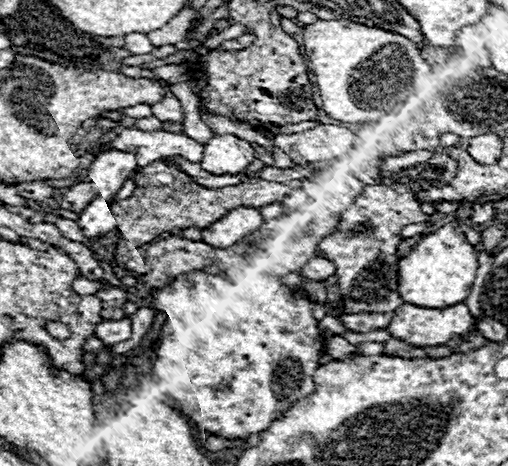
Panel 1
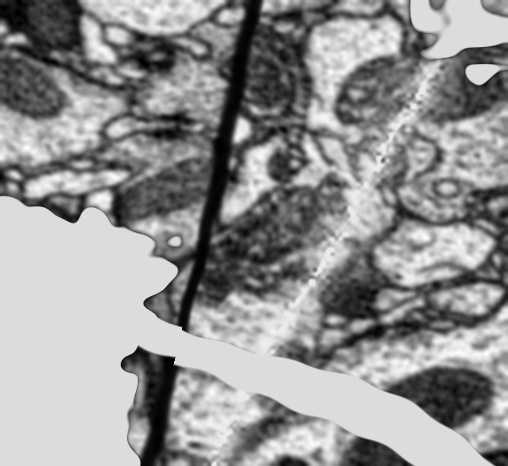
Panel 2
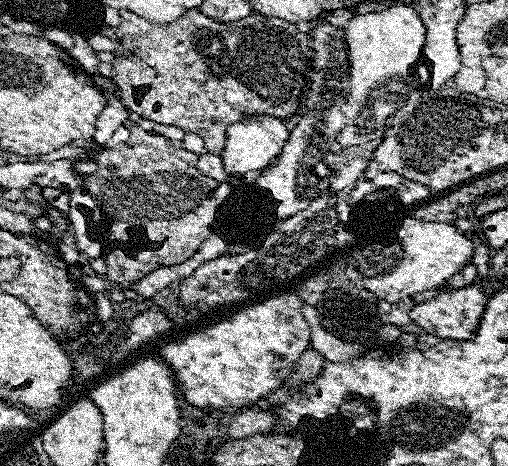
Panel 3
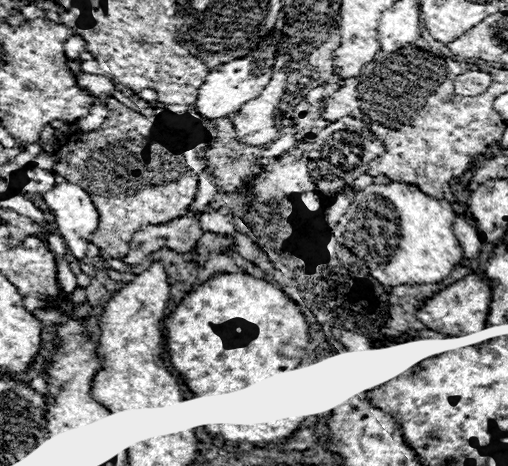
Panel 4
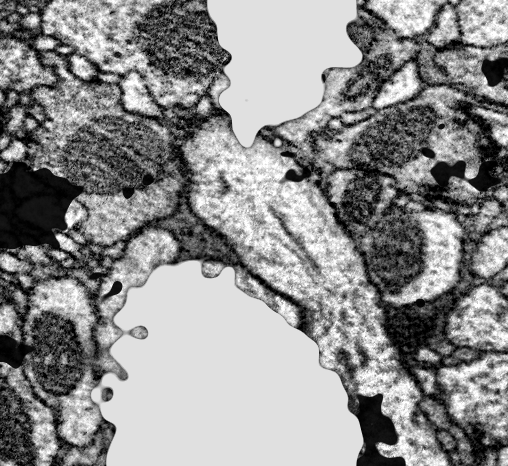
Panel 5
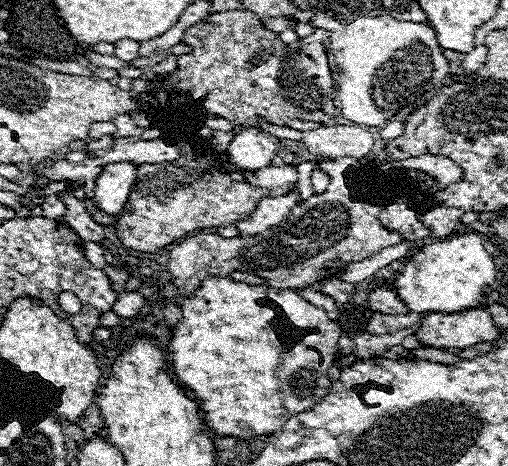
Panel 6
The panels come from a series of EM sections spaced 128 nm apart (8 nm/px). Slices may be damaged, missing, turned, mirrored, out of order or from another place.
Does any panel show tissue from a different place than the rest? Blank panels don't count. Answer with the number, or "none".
none

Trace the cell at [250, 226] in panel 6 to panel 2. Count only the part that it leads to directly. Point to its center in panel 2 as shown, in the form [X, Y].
[265, 167]

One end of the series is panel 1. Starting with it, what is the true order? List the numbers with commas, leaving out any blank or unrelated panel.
1, 6, 2, 3, 4, 5

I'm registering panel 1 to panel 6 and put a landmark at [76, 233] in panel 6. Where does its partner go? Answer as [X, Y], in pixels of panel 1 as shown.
[63, 258]

